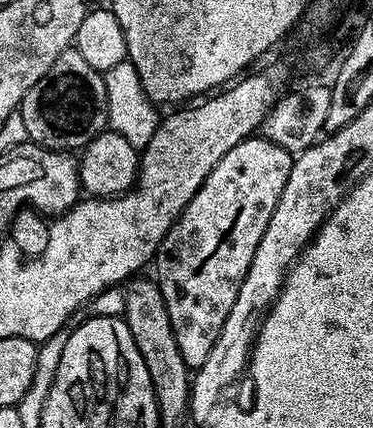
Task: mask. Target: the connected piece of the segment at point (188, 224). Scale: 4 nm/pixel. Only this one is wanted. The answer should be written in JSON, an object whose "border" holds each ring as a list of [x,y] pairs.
{"border":[[[261,135],[236,143],[236,147],[212,167],[208,179],[204,179],[200,191],[192,195],[192,203],[184,207],[158,248],[156,284],[168,307],[176,347],[180,347],[180,355],[184,355],[184,363],[191,371],[208,359],[208,351],[212,351],[212,343],[216,343],[220,327],[224,327],[224,319],[228,319],[228,311],[232,311],[232,303],[236,303],[236,291],[240,291],[240,283],[244,283],[244,275],[248,275],[248,267],[252,267],[252,255],[256,255],[256,247],[264,236],[264,227],[268,227],[268,219],[272,219],[272,211],[276,211],[276,203],[280,203],[294,158],[295,154]]]}

